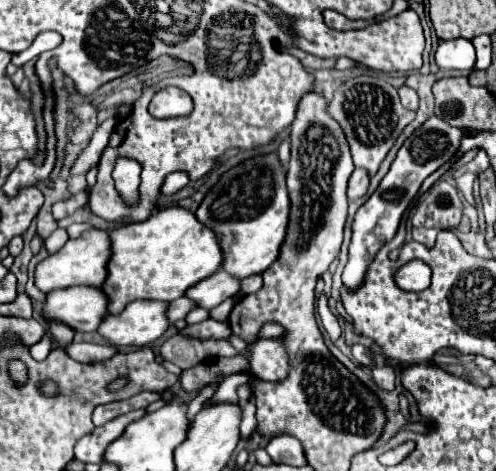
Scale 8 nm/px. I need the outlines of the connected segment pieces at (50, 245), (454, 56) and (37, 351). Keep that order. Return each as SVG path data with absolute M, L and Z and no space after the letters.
M58 228L54 230L48 238L46 238L46 248L48 252L54 252L54 250L60 250L64 246L64 242L68 240L68 232L64 228Z
M456 38L450 42L440 42L434 58L438 68L444 70L472 70L476 54L470 40Z
M44 336L38 344L30 346L30 354L34 360L44 360L50 350L52 350L52 338L50 336Z

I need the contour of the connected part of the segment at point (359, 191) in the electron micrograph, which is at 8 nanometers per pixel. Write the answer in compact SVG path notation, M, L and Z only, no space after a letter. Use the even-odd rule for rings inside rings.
M356 168L348 180L348 198L354 200L354 198L364 196L368 190L368 182L370 182L370 176L366 176L366 172L362 172L362 168Z

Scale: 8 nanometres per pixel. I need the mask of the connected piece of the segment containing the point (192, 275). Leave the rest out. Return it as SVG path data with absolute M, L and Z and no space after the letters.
M164 208L158 210L156 214L152 214L150 218L146 218L144 222L134 222L134 224L126 224L116 228L114 232L110 232L110 260L108 260L108 278L102 284L102 292L108 298L108 312L110 314L118 314L122 312L122 308L132 302L132 300L162 300L162 302L172 302L180 296L184 296L184 292L194 286L196 282L208 278L210 274L214 274L222 264L222 252L220 246L216 242L216 236L212 230L208 230L206 226L202 226L194 212L186 210L186 208Z

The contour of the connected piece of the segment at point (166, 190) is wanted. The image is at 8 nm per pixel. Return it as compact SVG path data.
M174 172L166 176L166 182L162 184L162 194L174 194L182 190L186 184L188 184L188 176L184 172Z

